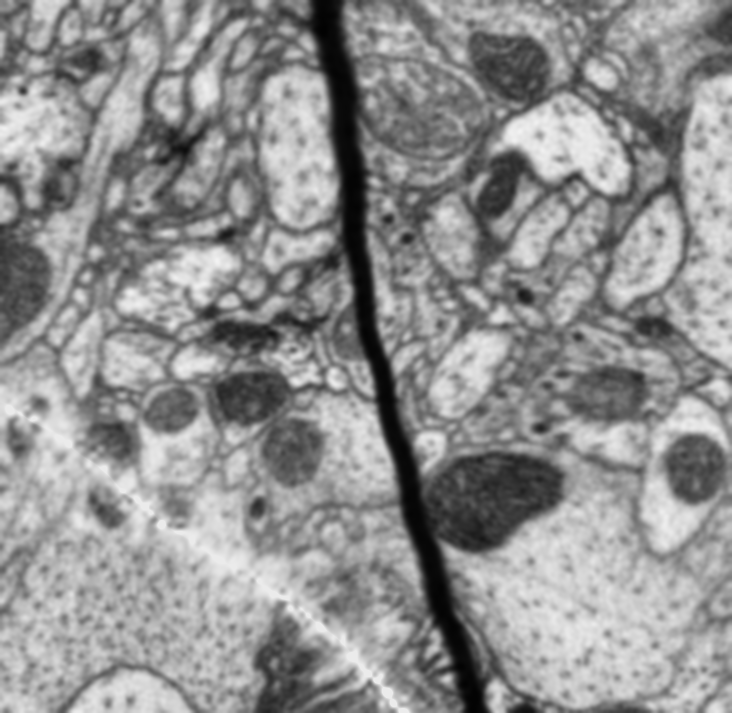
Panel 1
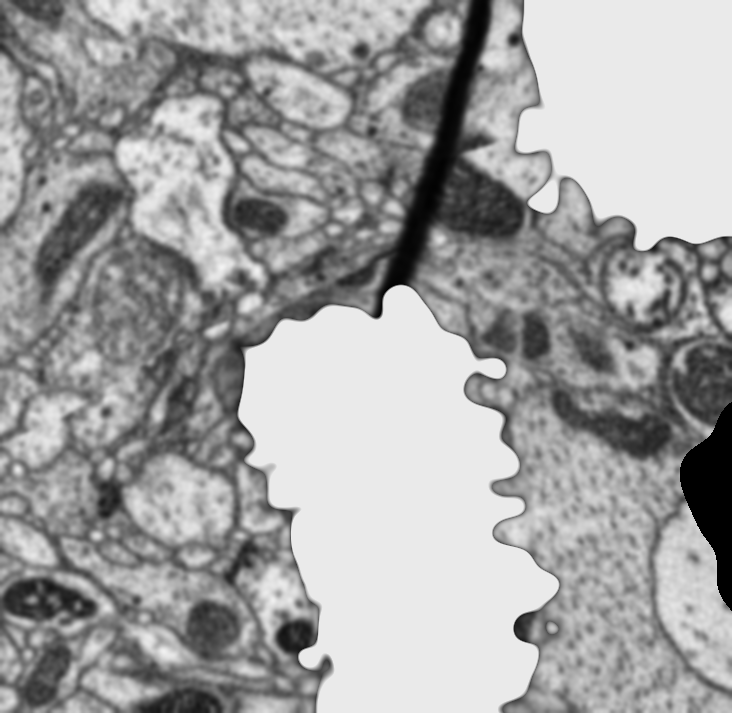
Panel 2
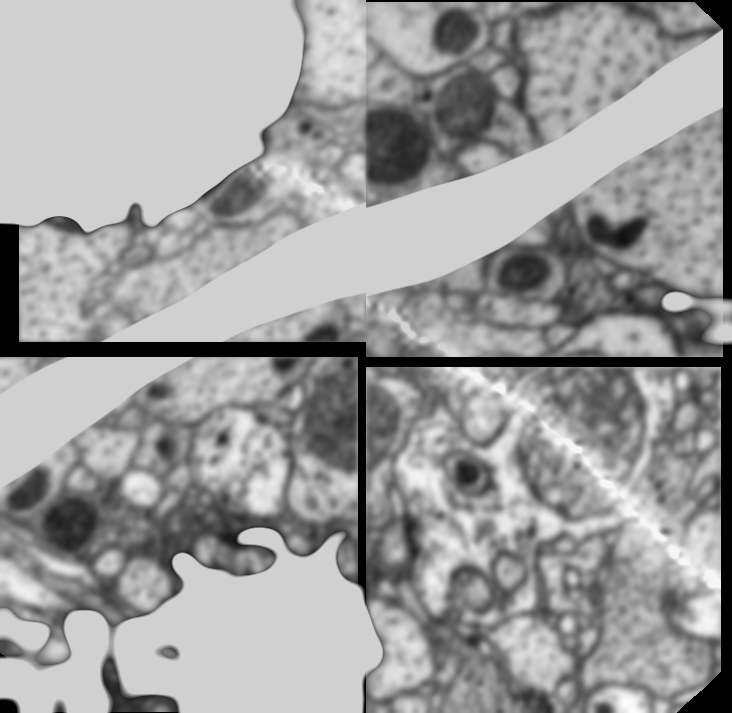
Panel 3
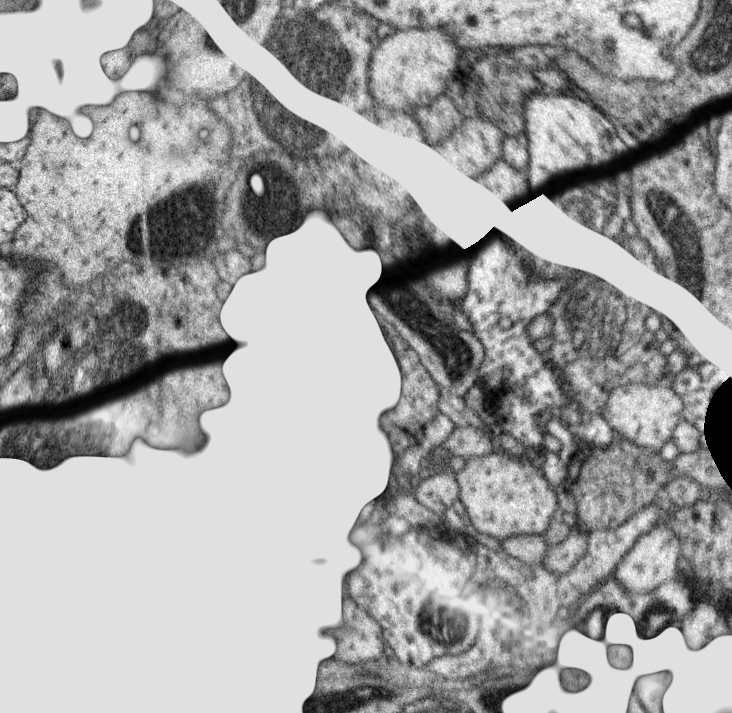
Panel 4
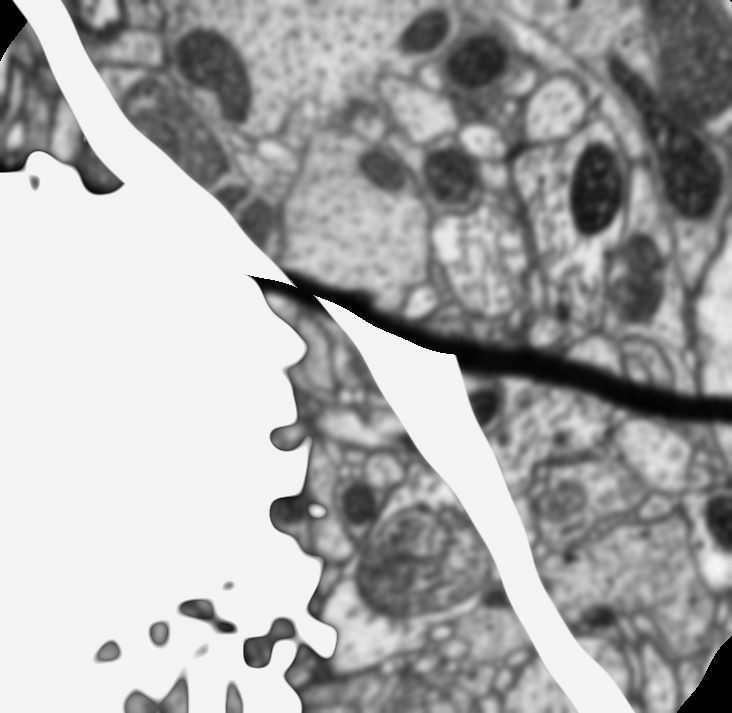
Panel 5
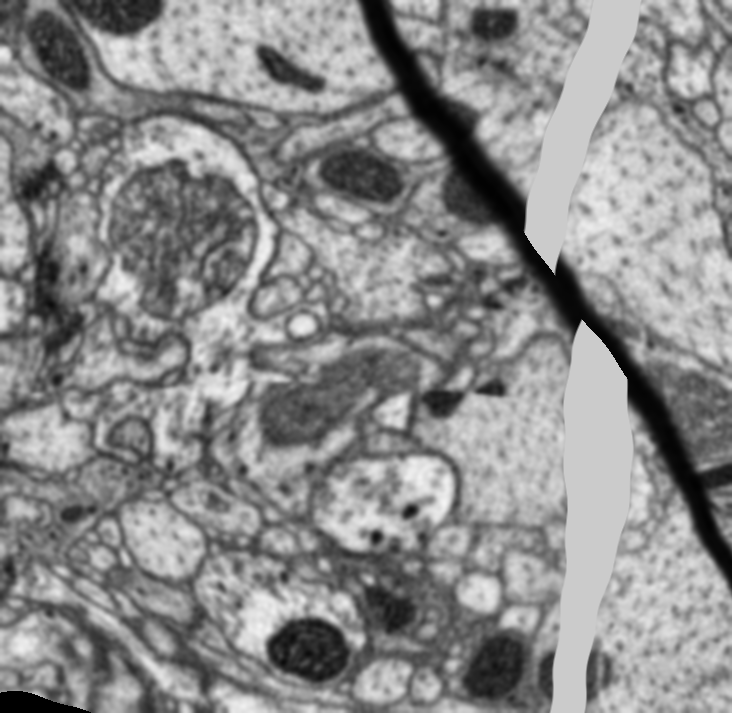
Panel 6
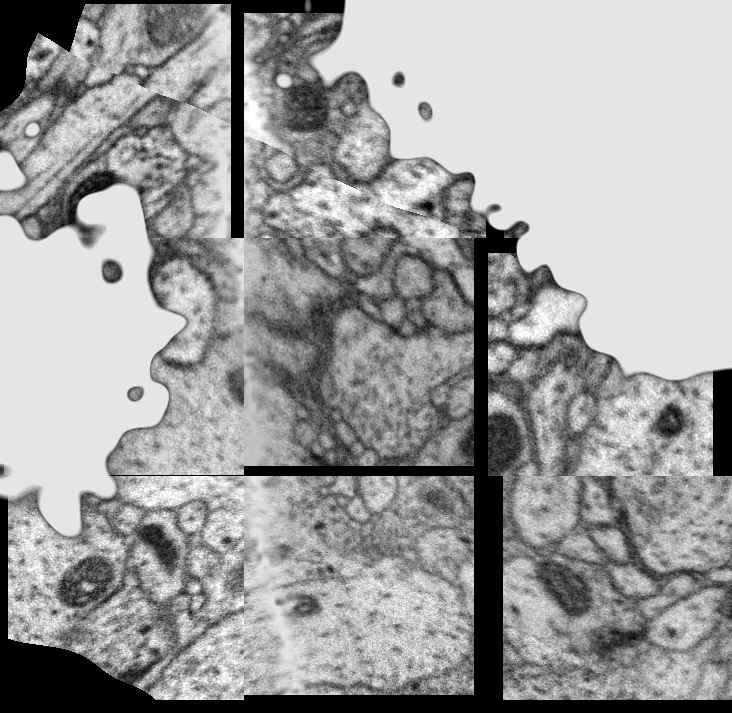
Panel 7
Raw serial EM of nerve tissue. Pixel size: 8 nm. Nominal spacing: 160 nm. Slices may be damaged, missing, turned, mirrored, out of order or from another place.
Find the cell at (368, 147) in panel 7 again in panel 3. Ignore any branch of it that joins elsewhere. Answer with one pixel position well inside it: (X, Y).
(535, 655)

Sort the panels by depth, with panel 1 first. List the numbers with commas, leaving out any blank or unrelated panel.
1, 2, 4, 5, 3, 6, 7

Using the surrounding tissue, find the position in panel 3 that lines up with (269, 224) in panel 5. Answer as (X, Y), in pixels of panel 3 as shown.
(237, 211)

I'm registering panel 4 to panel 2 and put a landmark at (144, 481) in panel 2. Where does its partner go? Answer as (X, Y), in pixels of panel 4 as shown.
(546, 458)

